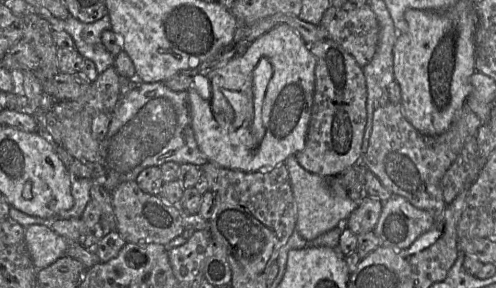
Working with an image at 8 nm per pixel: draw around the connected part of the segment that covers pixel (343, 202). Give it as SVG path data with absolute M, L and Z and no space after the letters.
M289 156L284 165L289 172L293 197L296 203L296 229L301 237L311 241L338 226L343 226L358 205L348 197L341 180L324 178L308 172L298 163L295 156Z

